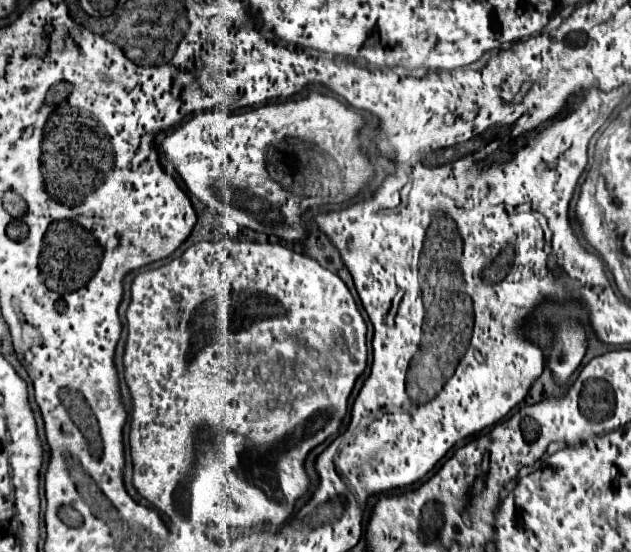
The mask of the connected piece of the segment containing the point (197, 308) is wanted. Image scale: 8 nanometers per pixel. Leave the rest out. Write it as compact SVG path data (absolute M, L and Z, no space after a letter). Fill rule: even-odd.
M200 241L188 247L182 257L172 259L168 265L140 271L136 275L132 283L132 301L126 317L128 339L124 347L124 381L132 399L130 457L134 467L132 481L136 491L178 525L182 519L188 519L196 527L214 525L226 531L234 527L256 529L264 523L276 527L284 525L292 517L296 501L310 487L310 479L304 469L306 453L322 445L340 429L340 423L348 411L348 397L354 389L354 383L366 369L366 323L344 281L336 273L320 267L314 259L294 253L292 249L282 245L270 245L269 242ZM208 401L216 401L216 411L208 411ZM214 431L230 433L226 433L226 439L214 439L214 435L210 435ZM226 501L230 501L230 513L222 509Z

